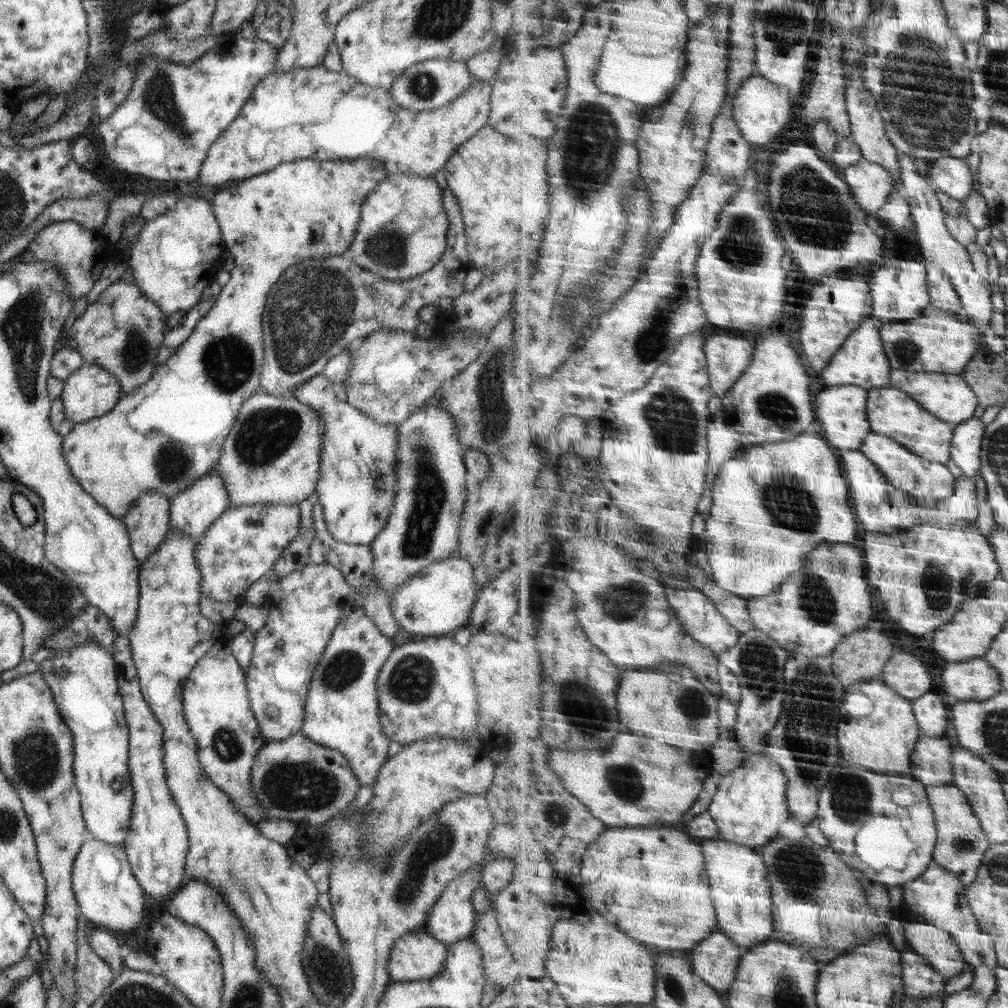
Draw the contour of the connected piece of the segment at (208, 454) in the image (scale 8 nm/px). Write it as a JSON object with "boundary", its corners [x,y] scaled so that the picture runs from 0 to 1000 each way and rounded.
{"boundary":[[[291,159],[289,162],[280,162],[273,165],[270,169],[261,171],[260,173],[249,175],[241,180],[225,183],[214,189],[210,198],[210,206],[218,223],[221,234],[222,244],[225,246],[224,252],[232,256],[232,266],[227,270],[228,278],[213,297],[212,304],[194,320],[188,333],[175,346],[175,349],[167,354],[165,359],[157,361],[152,369],[151,375],[146,377],[138,384],[132,385],[124,392],[120,392],[117,399],[111,407],[96,413],[94,416],[85,419],[74,420],[71,427],[62,436],[62,448],[71,472],[77,477],[79,483],[95,497],[96,500],[105,504],[109,511],[115,515],[122,517],[125,508],[131,503],[131,499],[135,499],[141,490],[159,489],[165,495],[175,492],[175,489],[183,487],[185,484],[192,480],[194,476],[198,476],[202,470],[206,470],[211,462],[218,454],[223,435],[230,427],[231,421],[234,419],[237,407],[242,398],[249,394],[257,384],[259,365],[262,361],[261,356],[261,325],[260,314],[262,313],[262,305],[265,297],[265,290],[270,288],[270,284],[276,280],[275,278],[281,273],[281,268],[287,264],[297,261],[300,257],[323,255],[333,256],[339,253],[346,246],[351,238],[355,221],[357,220],[357,209],[359,201],[367,190],[373,185],[363,185],[363,181],[377,181],[385,173],[351,173],[351,159]]]}

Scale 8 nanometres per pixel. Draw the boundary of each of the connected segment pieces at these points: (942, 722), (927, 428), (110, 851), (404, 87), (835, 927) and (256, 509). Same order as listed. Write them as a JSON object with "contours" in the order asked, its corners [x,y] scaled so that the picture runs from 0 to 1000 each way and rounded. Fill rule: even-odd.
{"contours":[[[[921,687],[915,692],[907,694],[908,707],[919,732],[935,731],[940,724],[940,702],[935,690]]],[[[885,383],[868,385],[864,387],[862,394],[862,413],[867,429],[893,438],[893,440],[899,441],[908,449],[923,456],[940,460],[945,455],[948,420],[935,417],[894,385]]],[[[85,828],[71,860],[71,881],[78,905],[87,919],[109,925],[144,922],[147,889],[135,873],[121,838],[107,837]]],[[[446,59],[420,60],[410,63],[405,69],[401,69],[397,73],[397,77],[389,83],[389,87],[385,90],[398,106],[410,110],[426,110],[443,104],[453,95],[462,91],[466,87],[468,79],[470,77],[467,75],[461,61]]],[[[800,829],[797,832],[773,830],[762,841],[755,841],[761,855],[767,879],[767,891],[780,891],[782,897],[790,893],[808,893],[815,901],[813,919],[819,923],[815,929],[815,942],[812,942],[812,952],[823,954],[837,948],[841,942],[859,937],[871,927],[880,927],[887,903],[883,883],[877,876],[863,873],[857,865],[843,861],[835,850],[823,841]]],[[[257,499],[246,502],[228,503],[195,536],[194,557],[199,569],[199,591],[211,593],[216,597],[241,592],[244,586],[266,565],[270,565],[274,556],[283,544],[294,534],[298,523],[298,504],[296,501]]]]}

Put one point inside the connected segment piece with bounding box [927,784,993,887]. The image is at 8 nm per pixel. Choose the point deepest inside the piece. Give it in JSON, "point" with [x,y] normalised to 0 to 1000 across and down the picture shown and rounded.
{"point":[955,837]}

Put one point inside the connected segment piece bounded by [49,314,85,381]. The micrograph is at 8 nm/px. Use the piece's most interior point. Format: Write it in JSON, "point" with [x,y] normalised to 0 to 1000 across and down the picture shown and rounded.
{"point":[65,356]}

